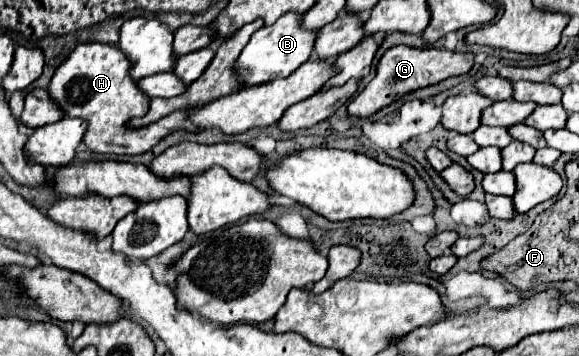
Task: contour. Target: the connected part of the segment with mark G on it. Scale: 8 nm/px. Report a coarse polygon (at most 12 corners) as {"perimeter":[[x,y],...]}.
{"perimeter":[[393,46],[349,102],[367,118],[473,68],[471,52]]}

